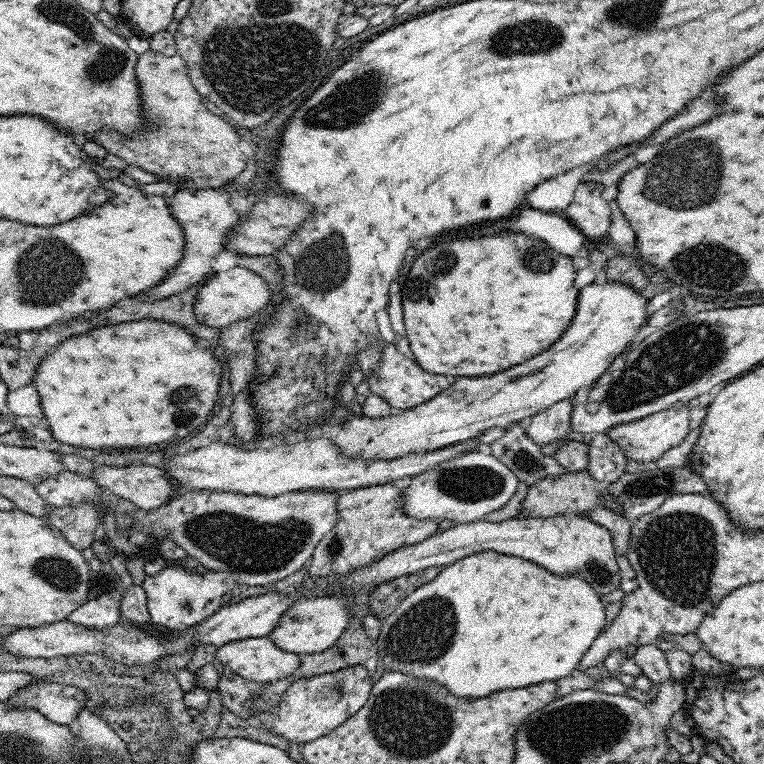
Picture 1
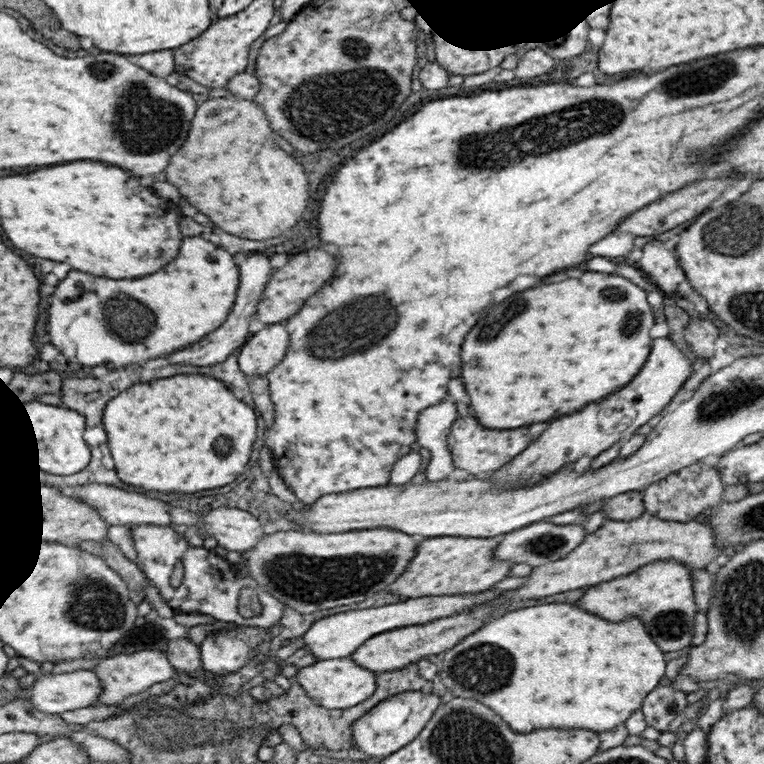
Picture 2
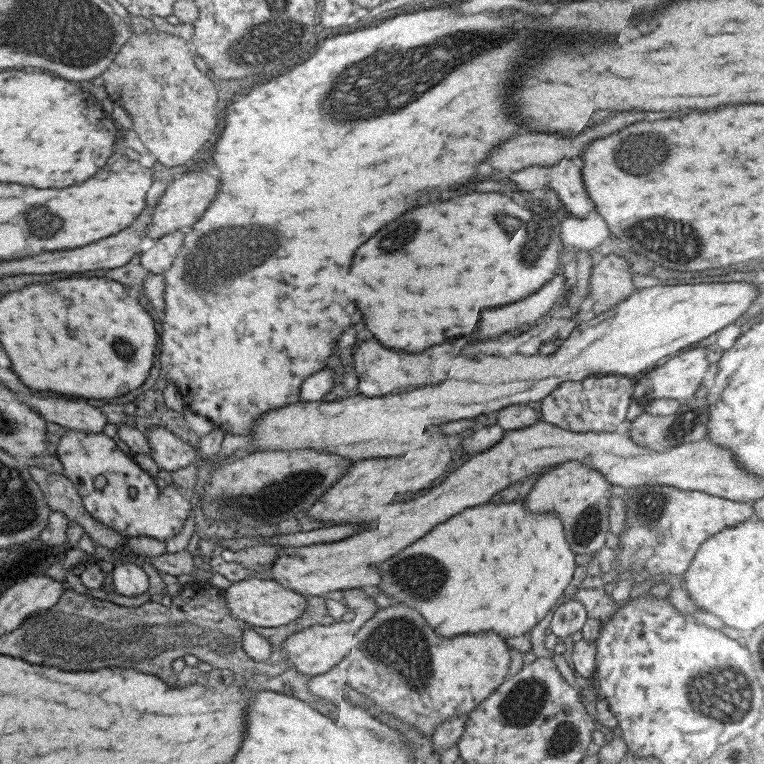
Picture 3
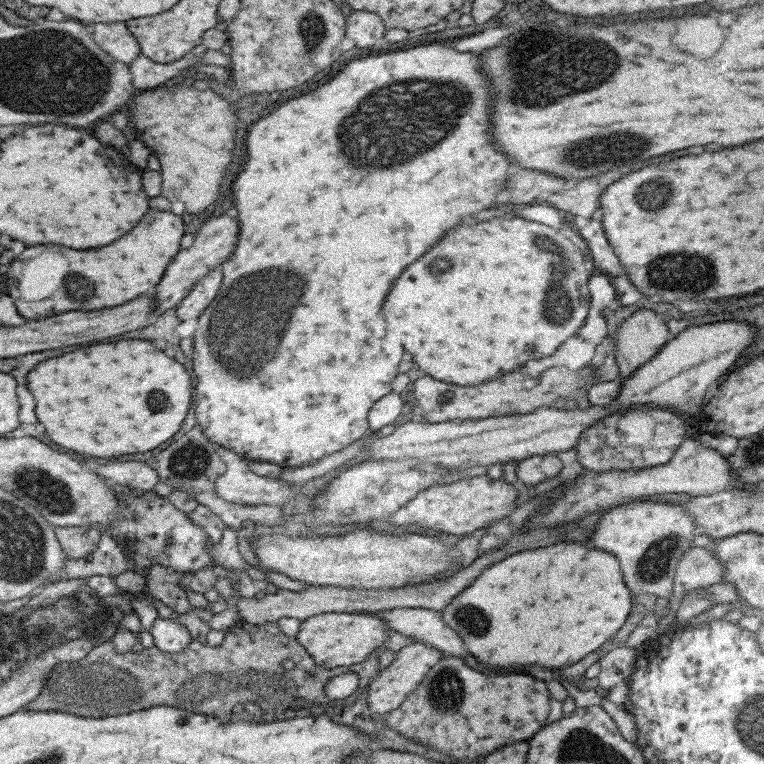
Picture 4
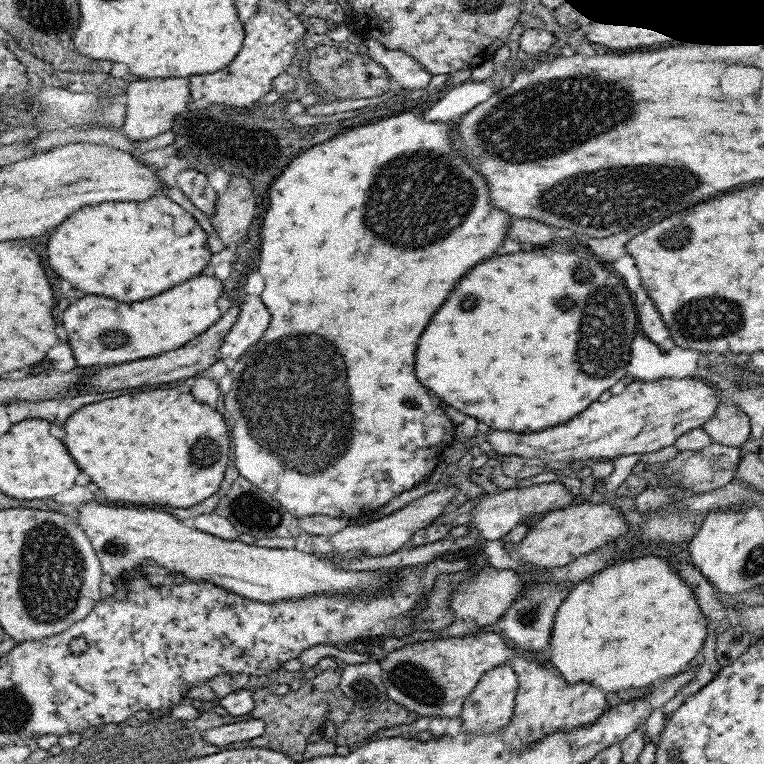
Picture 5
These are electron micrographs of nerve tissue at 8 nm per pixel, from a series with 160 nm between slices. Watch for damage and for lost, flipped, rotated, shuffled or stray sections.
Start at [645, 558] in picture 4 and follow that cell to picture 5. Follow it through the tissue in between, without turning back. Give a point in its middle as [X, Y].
[736, 550]

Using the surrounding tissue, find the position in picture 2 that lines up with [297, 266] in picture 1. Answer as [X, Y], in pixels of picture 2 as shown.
[335, 322]

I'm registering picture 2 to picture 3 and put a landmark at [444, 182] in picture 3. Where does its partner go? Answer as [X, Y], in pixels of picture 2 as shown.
[546, 261]

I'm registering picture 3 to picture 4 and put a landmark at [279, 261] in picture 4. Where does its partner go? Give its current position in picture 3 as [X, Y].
[239, 225]

